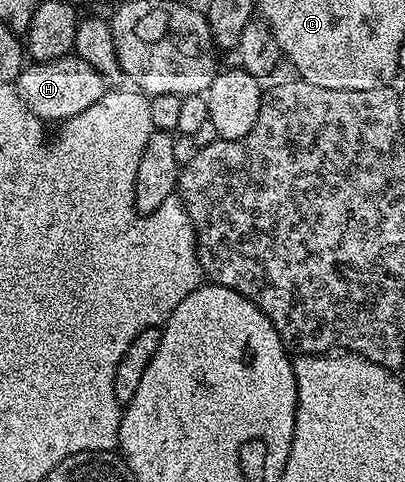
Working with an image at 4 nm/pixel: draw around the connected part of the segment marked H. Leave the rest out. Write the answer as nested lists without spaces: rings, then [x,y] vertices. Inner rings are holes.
[[[77,56],[57,58],[51,62],[31,61],[23,65],[16,85],[26,107],[47,124],[61,124],[72,116],[80,116],[80,112],[92,108],[96,100],[108,93],[107,79],[87,60]]]

